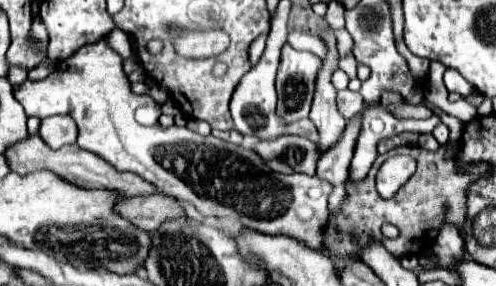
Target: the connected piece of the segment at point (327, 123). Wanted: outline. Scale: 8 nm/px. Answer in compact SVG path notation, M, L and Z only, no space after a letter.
M326 28L320 34L320 38L324 40L328 54L322 60L322 68L318 70L318 76L316 76L310 120L316 124L316 128L320 132L318 148L324 152L324 148L330 148L330 144L334 144L334 140L338 140L338 136L342 136L342 128L346 126L346 120L342 118L342 114L336 108L336 88L330 82L332 72L336 70L336 56L338 56L336 36L334 36L332 28Z

